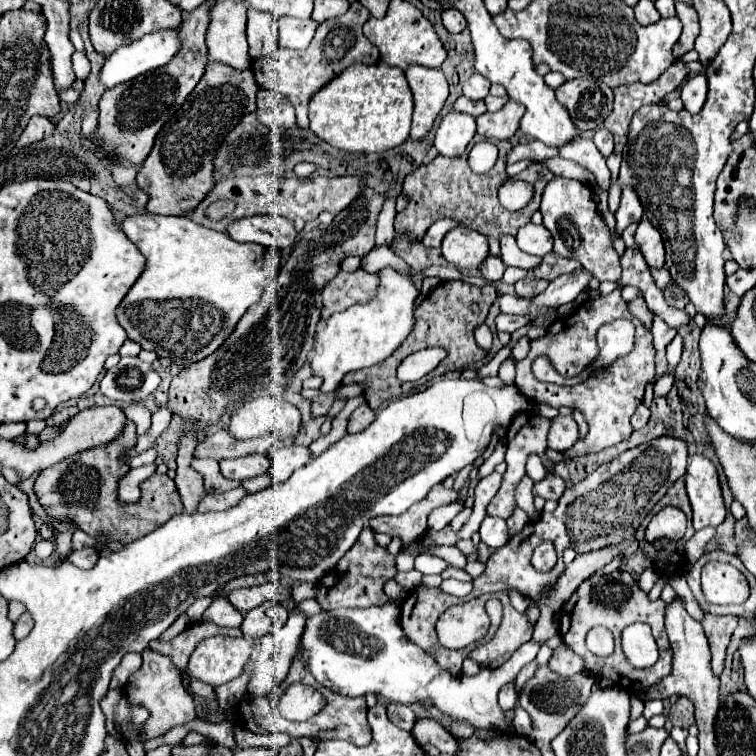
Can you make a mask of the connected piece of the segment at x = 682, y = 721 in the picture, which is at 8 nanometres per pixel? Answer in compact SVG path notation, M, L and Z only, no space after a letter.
M686 697L678 699L672 705L672 709L668 713L668 719L672 721L672 725L684 727L684 729L688 729L690 725L694 725L694 705L692 705L692 701L688 701Z

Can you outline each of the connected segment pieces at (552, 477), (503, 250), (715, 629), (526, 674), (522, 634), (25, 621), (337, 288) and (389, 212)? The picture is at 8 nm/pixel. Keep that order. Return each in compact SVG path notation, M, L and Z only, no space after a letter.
M550 467L550 469L546 471L546 477L544 477L542 481L534 483L532 493L534 493L534 495L540 495L542 499L552 499L552 501L558 501L558 499L562 497L564 489L566 489L566 483L562 478L557 476L556 473L554 473L554 469Z
M500 235L500 255L506 265L514 265L514 267L522 267L522 269L534 269L542 261L540 257L532 257L528 253L520 251L520 247L516 245L516 239L512 235Z
M706 615L704 621L704 633L710 643L712 651L712 673L720 675L724 671L724 659L726 659L726 647L730 643L730 637L738 625L736 617L714 617Z
M534 661L518 673L518 677L516 677L516 681L514 681L514 685L516 685L516 691L518 691L518 693L520 693L520 689L522 689L522 685L524 685L528 679L532 679L532 675L534 675L534 673L536 673L536 663L534 663Z
M499 591L496 593L504 605L504 619L502 619L494 639L486 645L478 645L470 653L470 657L476 663L480 663L482 667L488 667L488 669L496 669L496 667L504 665L520 645L530 641L532 631L534 631L534 625L528 621L526 613L518 613L510 605L507 592Z
M28 612L23 613L14 624L14 637L17 641L24 639L32 630L34 621Z
M362 267L352 273L340 269L336 277L320 289L322 321L328 321L332 313L344 311L354 303L368 303L376 295L378 285L378 273L368 273Z
M396 198L388 199L378 215L376 223L376 245L391 243L396 235L394 229L394 218L396 216Z

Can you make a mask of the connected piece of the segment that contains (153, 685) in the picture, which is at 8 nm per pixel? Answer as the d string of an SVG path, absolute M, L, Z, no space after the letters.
M144 649L142 657L144 657L142 667L132 677L128 677L124 691L132 703L144 705L150 711L150 719L148 719L148 725L144 727L144 731L148 733L148 737L158 737L180 723L192 721L196 717L194 701L192 701L192 695L188 693L188 689L184 687L182 671L172 663L172 659L168 655L162 655L152 649Z

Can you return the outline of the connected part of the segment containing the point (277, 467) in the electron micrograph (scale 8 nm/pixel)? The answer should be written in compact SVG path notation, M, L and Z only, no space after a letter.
M294 441L292 447L270 447L268 459L270 459L268 475L272 477L274 483L282 483L296 469L304 467L310 461L310 451L308 447L297 445Z

